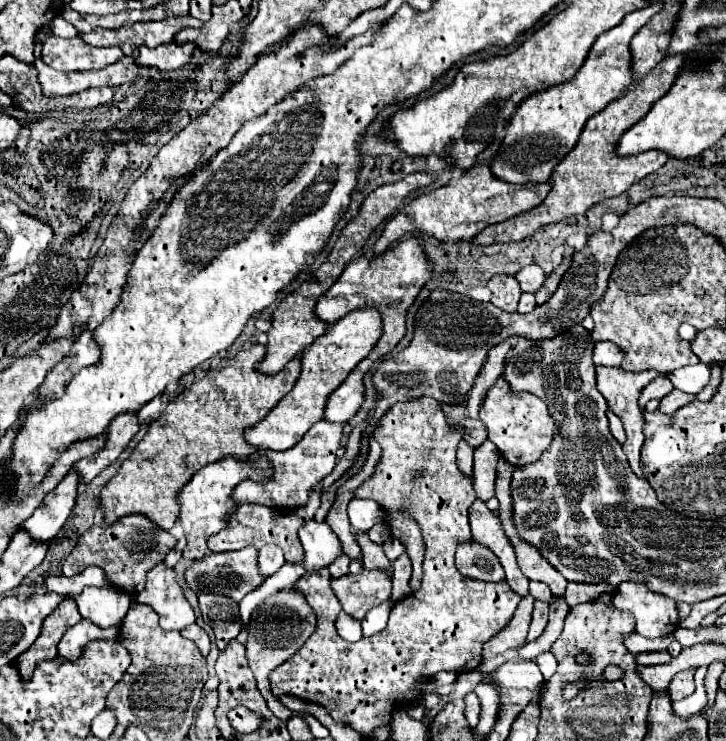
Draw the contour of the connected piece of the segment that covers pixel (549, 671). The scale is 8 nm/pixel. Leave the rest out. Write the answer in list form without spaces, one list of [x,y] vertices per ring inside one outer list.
[[[544,652],[544,654],[540,654],[540,656],[536,658],[536,664],[540,666],[540,672],[542,672],[544,680],[548,680],[548,678],[556,672],[556,666],[558,666],[558,662],[556,662],[556,658],[554,658],[552,652]]]

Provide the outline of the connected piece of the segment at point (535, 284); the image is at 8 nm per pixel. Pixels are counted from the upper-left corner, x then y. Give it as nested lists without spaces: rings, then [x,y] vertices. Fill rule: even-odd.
[[[530,264],[530,266],[524,266],[524,268],[516,274],[516,280],[520,282],[522,292],[532,292],[532,294],[534,294],[534,292],[544,284],[546,274],[544,274],[544,270],[542,270],[540,266]]]

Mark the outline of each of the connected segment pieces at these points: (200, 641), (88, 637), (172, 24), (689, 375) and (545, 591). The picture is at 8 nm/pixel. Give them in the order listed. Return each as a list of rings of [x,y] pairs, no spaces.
[[[190,624],[190,628],[180,630],[180,634],[182,634],[184,638],[192,640],[192,642],[200,648],[200,652],[202,652],[204,656],[208,656],[208,652],[210,652],[210,638],[208,638],[208,634],[206,634],[198,624]]]
[[[82,620],[80,624],[76,624],[74,628],[70,628],[64,638],[58,644],[58,656],[68,658],[68,660],[76,660],[82,652],[82,648],[98,638],[104,640],[112,640],[118,636],[118,626],[114,628],[98,628],[96,624],[90,624],[90,620]]]
[[[184,16],[184,18],[170,18],[170,20],[160,20],[160,22],[138,22],[138,24],[128,24],[118,30],[96,30],[92,36],[92,44],[102,44],[102,46],[118,46],[126,56],[132,56],[134,50],[138,50],[142,44],[148,48],[154,48],[158,44],[172,42],[174,34],[182,28],[202,28],[202,22]]]
[[[694,364],[694,366],[686,366],[680,370],[674,370],[672,376],[672,384],[674,388],[688,392],[688,394],[698,394],[710,380],[710,366],[706,364]]]
[[[530,582],[530,594],[532,594],[534,598],[544,600],[544,602],[548,602],[548,600],[552,598],[550,588],[548,588],[546,584],[542,584],[542,582]]]

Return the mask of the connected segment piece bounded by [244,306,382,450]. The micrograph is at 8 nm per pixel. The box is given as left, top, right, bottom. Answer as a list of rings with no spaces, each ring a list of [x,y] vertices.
[[[372,306],[354,310],[342,320],[328,326],[326,334],[322,334],[304,350],[302,372],[296,386],[278,402],[278,406],[258,426],[248,428],[244,432],[246,440],[258,448],[268,450],[292,448],[298,440],[302,440],[302,436],[310,430],[310,426],[324,416],[330,392],[334,392],[346,380],[346,376],[358,366],[358,362],[362,362],[370,354],[380,336],[382,336],[382,316]]]

